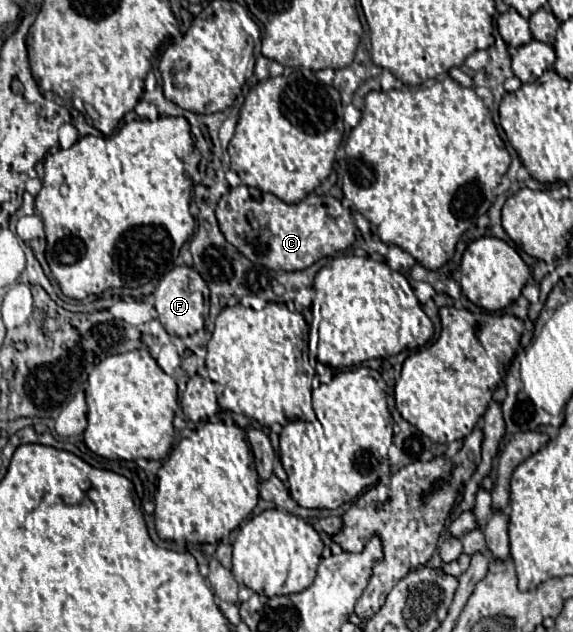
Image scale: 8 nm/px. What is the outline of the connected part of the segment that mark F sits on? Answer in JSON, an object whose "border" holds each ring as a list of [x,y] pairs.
{"border":[[[187,265],[173,267],[161,279],[153,297],[155,297],[155,309],[159,315],[159,321],[169,335],[185,337],[185,335],[193,335],[195,331],[199,331],[203,327],[205,317],[209,313],[209,289],[207,289],[203,277],[193,267],[187,267]]]}

